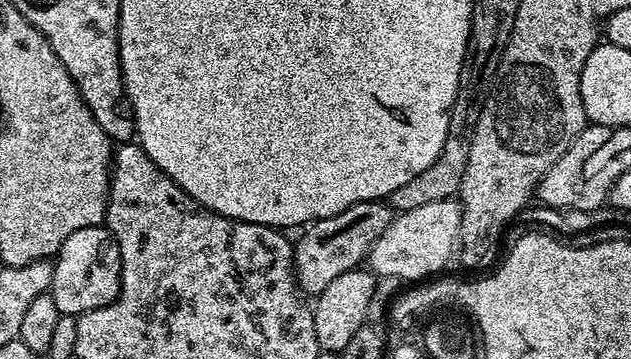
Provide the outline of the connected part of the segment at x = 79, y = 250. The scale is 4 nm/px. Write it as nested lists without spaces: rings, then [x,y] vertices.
[[[105,226],[85,228],[68,234],[53,261],[54,277],[49,295],[54,297],[63,317],[77,318],[92,310],[100,310],[118,299],[122,290],[122,259],[118,243]]]

